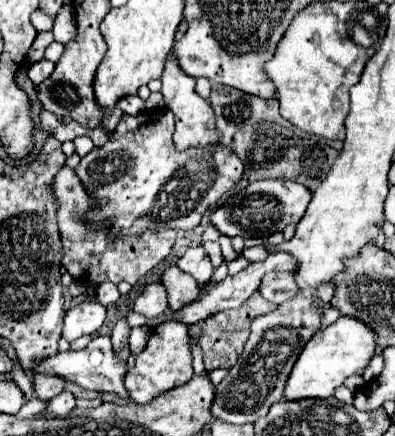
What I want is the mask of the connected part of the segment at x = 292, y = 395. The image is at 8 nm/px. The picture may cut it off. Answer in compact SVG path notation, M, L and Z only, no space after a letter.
M339 317L333 325L323 331L317 331L311 341L303 347L299 359L293 365L293 371L285 383L285 401L299 401L299 399L327 399L333 391L343 385L349 375L363 373L365 365L375 353L375 339L377 335L359 319L353 317Z

